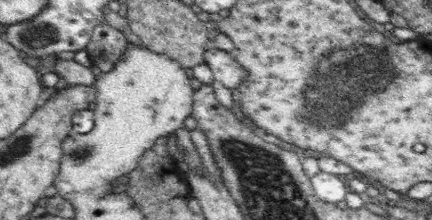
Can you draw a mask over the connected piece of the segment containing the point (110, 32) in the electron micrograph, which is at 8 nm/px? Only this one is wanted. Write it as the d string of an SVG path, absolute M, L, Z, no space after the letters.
M105 22L94 27L85 50L94 65L99 65L102 72L108 72L113 68L112 65L120 59L127 43L122 32Z

